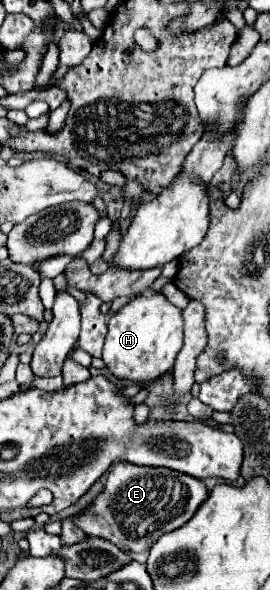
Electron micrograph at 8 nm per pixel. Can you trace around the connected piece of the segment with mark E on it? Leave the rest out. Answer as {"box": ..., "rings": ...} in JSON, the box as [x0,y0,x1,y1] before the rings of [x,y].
{"box":[76,462,208,562],"rings":[[[118,462],[108,474],[104,490],[98,492],[84,510],[76,512],[80,514],[76,526],[86,530],[88,536],[110,540],[120,550],[126,550],[136,562],[146,562],[150,546],[162,534],[184,526],[208,496],[206,492],[204,482],[188,474]]]}

